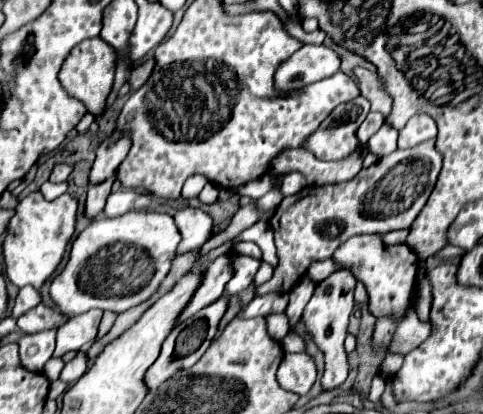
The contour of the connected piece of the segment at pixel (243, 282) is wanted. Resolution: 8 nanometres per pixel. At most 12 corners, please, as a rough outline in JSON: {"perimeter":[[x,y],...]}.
{"perimeter":[[238,254],[226,294],[236,296],[252,286],[260,262]]}

